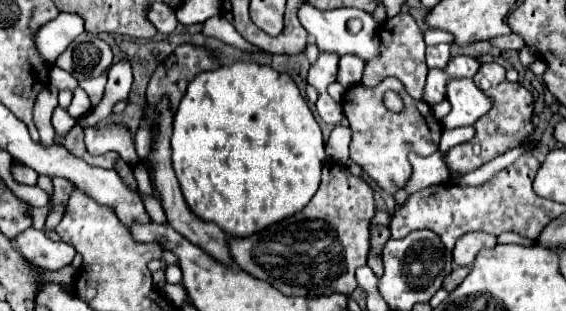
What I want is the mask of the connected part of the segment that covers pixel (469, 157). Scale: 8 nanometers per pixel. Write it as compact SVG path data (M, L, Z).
M491 62L491 64L483 64L479 68L479 72L475 74L473 82L477 84L477 88L481 88L483 92L487 92L487 96L491 96L495 100L495 108L491 112L487 112L487 116L479 118L475 122L475 136L473 140L459 144L455 148L451 148L447 152L447 166L451 172L459 172L459 174L467 174L477 170L479 166L483 166L485 162L505 154L507 150L521 146L529 140L531 132L533 132L533 124L531 124L531 114L533 114L533 96L527 88L523 88L521 84L513 84L505 78L505 68Z

